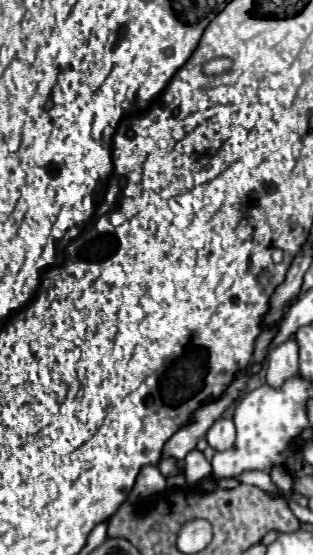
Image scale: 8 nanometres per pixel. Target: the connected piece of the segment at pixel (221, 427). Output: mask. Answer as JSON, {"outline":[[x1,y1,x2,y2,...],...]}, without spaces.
{"outline":[[217,419,211,429,207,431,205,435,209,447,213,447,215,451,225,451,225,449,231,449,233,443,235,443,235,425,231,419]]}

